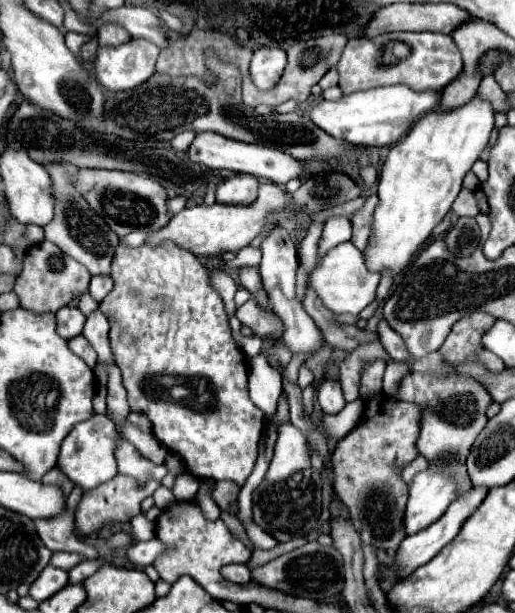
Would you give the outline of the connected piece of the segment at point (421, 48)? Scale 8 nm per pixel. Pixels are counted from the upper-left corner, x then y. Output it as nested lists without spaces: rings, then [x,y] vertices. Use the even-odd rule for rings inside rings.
[[[385,33],[385,35],[377,35],[373,39],[349,39],[341,61],[337,63],[337,71],[339,71],[339,87],[343,91],[343,95],[351,95],[355,91],[365,91],[365,89],[373,89],[373,87],[383,87],[383,85],[409,85],[415,91],[423,91],[423,89],[443,89],[447,83],[451,83],[463,69],[463,61],[461,61],[461,51],[455,45],[455,41],[445,35],[445,33]],[[391,41],[403,41],[411,47],[411,53],[395,63],[385,63],[383,61],[383,53],[387,49],[387,45]]]

